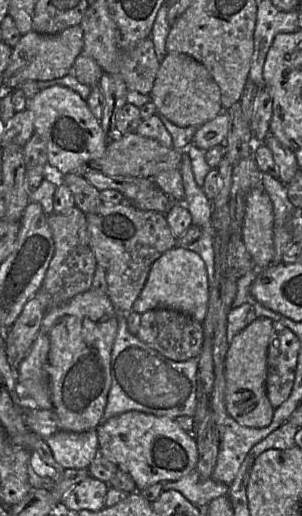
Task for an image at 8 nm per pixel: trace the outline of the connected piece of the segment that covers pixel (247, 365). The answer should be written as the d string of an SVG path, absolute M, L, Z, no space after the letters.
M256 318L229 343L224 365L224 401L228 414L242 426L263 428L273 418L274 408L266 394L267 349L272 328L271 319Z

